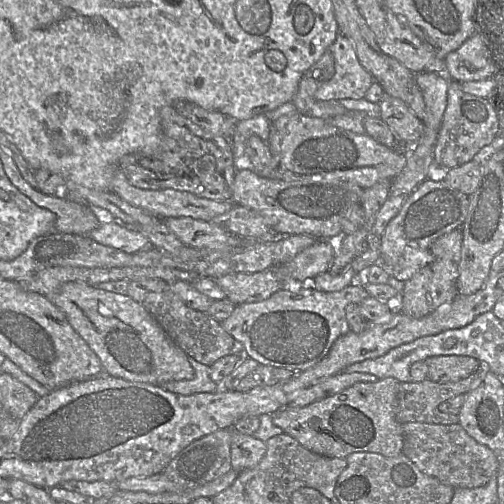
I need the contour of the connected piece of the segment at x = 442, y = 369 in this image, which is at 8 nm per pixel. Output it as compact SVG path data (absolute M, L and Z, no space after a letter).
M441 355L424 360L427 378L438 383L456 382L480 368L480 362L471 356Z

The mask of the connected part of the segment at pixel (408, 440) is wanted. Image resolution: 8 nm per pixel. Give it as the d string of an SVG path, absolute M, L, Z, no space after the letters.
M407 422L402 424L403 449L424 474L453 488L477 488L497 475L501 457L486 445L478 443L459 424L430 424Z

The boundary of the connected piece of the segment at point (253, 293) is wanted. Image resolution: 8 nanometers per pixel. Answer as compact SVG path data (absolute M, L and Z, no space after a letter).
M275 268L256 273L236 272L216 278L226 298L235 305L268 299L283 289L283 283L275 276Z

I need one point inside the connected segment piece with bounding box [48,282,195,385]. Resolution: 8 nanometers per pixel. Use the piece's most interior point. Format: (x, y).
(130, 343)

